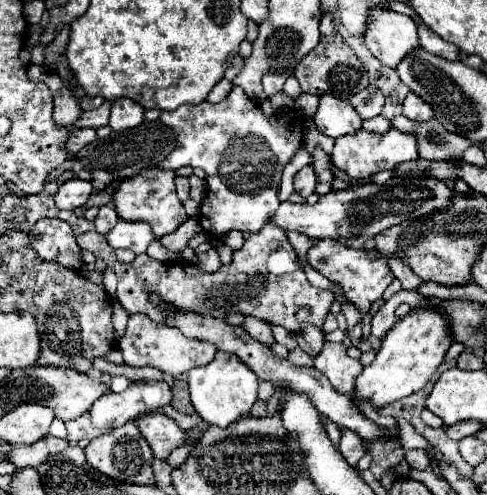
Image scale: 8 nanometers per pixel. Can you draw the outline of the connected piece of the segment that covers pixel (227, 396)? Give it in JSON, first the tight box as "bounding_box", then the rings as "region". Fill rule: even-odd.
{"bounding_box":[188,352,260,428],"region":[[[218,352],[210,364],[206,364],[202,368],[194,368],[190,372],[188,384],[190,384],[192,404],[194,404],[196,412],[200,414],[200,418],[208,424],[226,428],[226,426],[234,424],[236,420],[240,420],[242,416],[250,414],[250,408],[256,402],[260,380],[254,374],[254,370],[250,370],[246,364],[242,364],[238,360],[238,356]]]}

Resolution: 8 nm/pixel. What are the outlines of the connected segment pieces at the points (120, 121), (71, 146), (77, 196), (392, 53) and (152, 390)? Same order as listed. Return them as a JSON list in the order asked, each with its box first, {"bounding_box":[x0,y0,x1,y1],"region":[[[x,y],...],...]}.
[{"bounding_box":[110,98,144,132],"region":[[[120,98],[112,102],[112,114],[110,114],[110,128],[114,132],[124,132],[130,128],[136,128],[138,124],[144,122],[144,108],[130,100],[130,98]]]},{"bounding_box":[66,128,96,156],"region":[[[72,128],[68,142],[66,142],[66,150],[70,156],[76,156],[86,144],[96,140],[96,130],[94,128]]]},{"bounding_box":[54,178,92,210],"region":[[[72,178],[66,180],[60,190],[54,196],[54,202],[60,210],[76,210],[80,206],[84,206],[92,194],[92,182],[80,180],[80,178]]]},{"bounding_box":[364,10,420,68],"region":[[[372,10],[364,40],[368,50],[390,68],[396,68],[412,48],[420,46],[414,20],[392,10]]]},{"bounding_box":[90,380,172,432],"region":[[[142,380],[142,382],[132,382],[120,394],[110,392],[106,396],[100,396],[94,402],[94,408],[90,408],[90,418],[94,422],[94,428],[110,432],[126,424],[128,420],[134,420],[170,402],[172,402],[172,392],[166,382]]]}]

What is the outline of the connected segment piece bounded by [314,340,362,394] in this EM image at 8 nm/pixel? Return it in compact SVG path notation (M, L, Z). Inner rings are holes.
M324 340L320 354L314 358L314 366L324 372L330 384L344 394L350 394L354 388L354 378L362 372L360 360L354 360L346 354L344 344Z

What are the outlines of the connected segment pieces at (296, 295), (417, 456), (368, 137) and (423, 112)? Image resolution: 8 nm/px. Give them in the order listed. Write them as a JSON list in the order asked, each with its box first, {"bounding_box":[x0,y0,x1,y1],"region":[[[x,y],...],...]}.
[{"bounding_box":[78,224,334,332],"region":[[[264,224],[258,232],[248,232],[244,234],[244,246],[240,250],[234,250],[232,264],[222,266],[220,270],[206,274],[200,270],[196,264],[188,262],[178,262],[178,264],[166,264],[152,260],[148,254],[138,254],[130,264],[118,262],[114,248],[108,246],[106,238],[98,232],[84,232],[78,238],[78,246],[82,250],[92,252],[96,258],[104,260],[108,268],[112,268],[118,276],[118,302],[124,306],[126,312],[142,312],[150,316],[154,322],[164,322],[162,310],[154,304],[148,302],[148,292],[160,294],[162,300],[168,304],[180,308],[180,310],[194,310],[202,316],[222,316],[226,312],[240,312],[240,314],[250,314],[256,316],[264,322],[270,324],[280,324],[288,332],[302,332],[304,322],[298,322],[296,318],[292,320],[292,314],[300,306],[310,306],[312,316],[308,320],[310,326],[322,328],[326,314],[330,312],[330,306],[334,302],[334,296],[330,290],[314,288],[308,278],[304,276],[304,270],[298,264],[298,256],[288,242],[286,234],[282,228],[276,224]]]},{"bounding_box":[406,450,430,470],"region":[[[406,450],[406,460],[412,468],[418,468],[418,470],[426,470],[430,466],[426,450]]]},{"bounding_box":[332,128,418,180],"region":[[[394,128],[390,132],[386,132],[386,134],[360,130],[358,134],[342,136],[342,138],[336,140],[334,152],[332,152],[334,166],[338,170],[346,172],[352,180],[368,180],[372,174],[376,174],[380,170],[392,170],[396,164],[406,162],[406,160],[416,160],[416,158],[418,158],[418,152],[416,152],[414,136],[402,134],[402,132],[394,130]]]},{"bounding_box":[404,92,434,122],"region":[[[410,92],[408,96],[406,96],[406,100],[404,100],[404,114],[410,118],[410,120],[414,120],[414,122],[424,122],[424,120],[430,120],[432,116],[434,116],[434,112],[432,112],[432,108],[420,98],[420,96],[416,96],[414,92]]]}]

